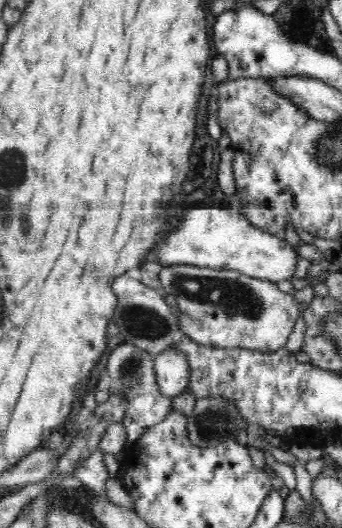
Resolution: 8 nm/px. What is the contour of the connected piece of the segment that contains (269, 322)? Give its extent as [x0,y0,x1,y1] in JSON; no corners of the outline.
[159,265,301,353]

